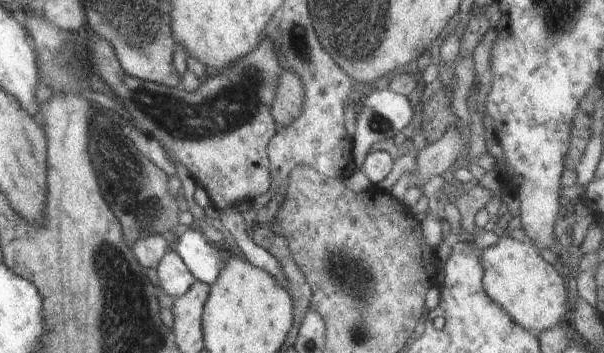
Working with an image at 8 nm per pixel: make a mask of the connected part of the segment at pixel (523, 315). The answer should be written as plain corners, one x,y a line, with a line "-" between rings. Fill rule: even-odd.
511,236
501,238
494,246
487,247
479,258
483,266
482,283
485,294
499,304
515,324
530,331
536,337
564,321
568,312
567,290
561,274
539,253
529,240
519,241

